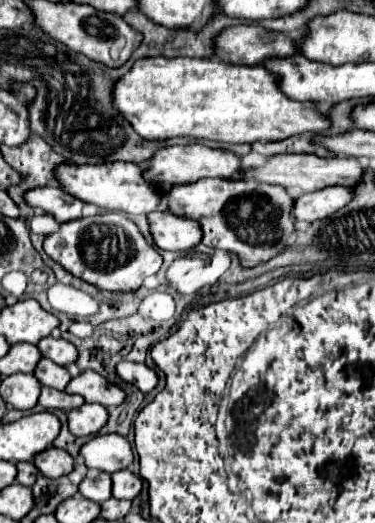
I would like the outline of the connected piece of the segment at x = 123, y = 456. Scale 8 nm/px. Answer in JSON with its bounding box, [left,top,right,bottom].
[80,433,134,473]

